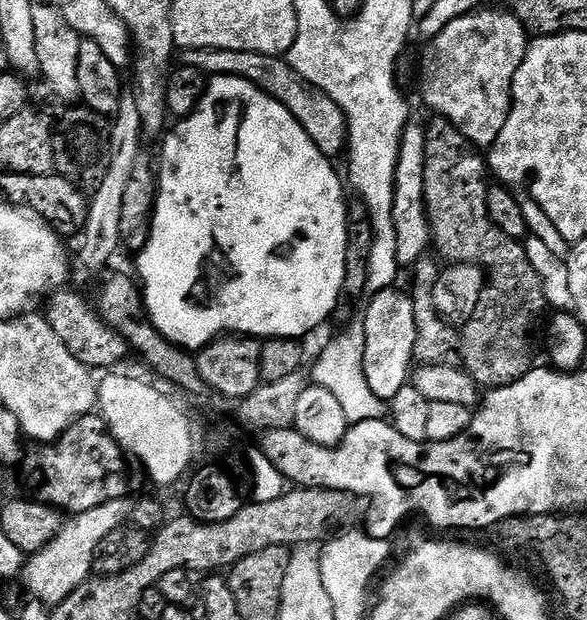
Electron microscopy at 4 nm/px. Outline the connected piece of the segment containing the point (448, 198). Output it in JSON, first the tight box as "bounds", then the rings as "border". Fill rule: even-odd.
{"bounds":[423,117,549,389],"border":[[[442,117],[432,118],[431,124],[426,124],[427,140],[425,141],[425,193],[423,194],[423,205],[427,207],[427,221],[431,225],[431,238],[433,247],[436,247],[438,258],[444,255],[451,255],[451,264],[469,263],[482,268],[485,272],[485,286],[483,292],[480,293],[480,300],[477,301],[477,307],[473,312],[472,319],[461,327],[461,342],[459,344],[459,354],[461,356],[461,367],[466,374],[473,377],[473,381],[478,383],[480,388],[494,389],[496,387],[504,387],[513,381],[517,381],[521,377],[528,375],[533,370],[533,362],[531,363],[531,334],[535,331],[535,326],[539,323],[539,318],[543,315],[543,310],[548,310],[549,304],[545,293],[543,292],[543,281],[537,275],[537,270],[529,263],[529,257],[526,256],[524,244],[518,239],[509,237],[505,233],[501,233],[501,229],[497,229],[497,225],[493,225],[493,221],[489,217],[489,209],[487,208],[487,188],[489,186],[489,168],[485,162],[484,156],[480,154],[473,144],[466,139],[454,125]]]}

